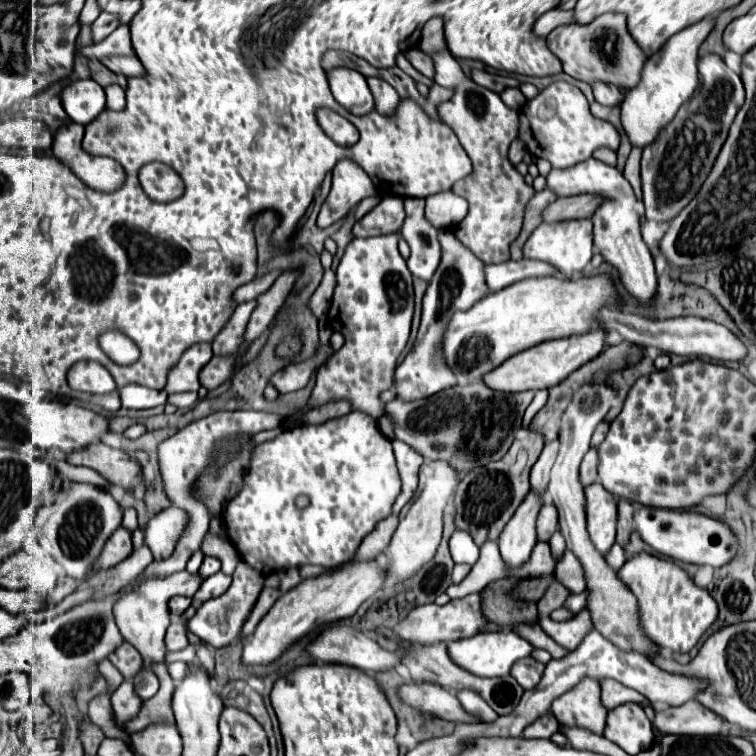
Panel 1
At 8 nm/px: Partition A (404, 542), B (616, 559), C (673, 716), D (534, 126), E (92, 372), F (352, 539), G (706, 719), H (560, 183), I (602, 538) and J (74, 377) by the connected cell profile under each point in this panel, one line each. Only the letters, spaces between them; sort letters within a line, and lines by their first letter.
A
B
C G
D
E J
F
H
I

